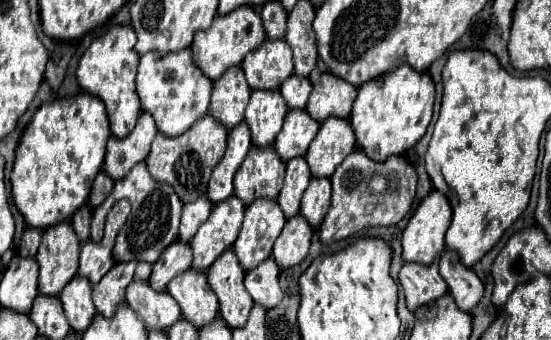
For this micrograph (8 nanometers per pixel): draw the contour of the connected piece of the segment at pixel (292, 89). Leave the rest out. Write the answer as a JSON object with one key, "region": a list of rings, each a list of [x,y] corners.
{"region":[[[290,75],[282,85],[280,85],[280,93],[286,99],[290,109],[304,109],[306,101],[312,93],[312,83],[308,77],[298,77],[298,75]]]}

